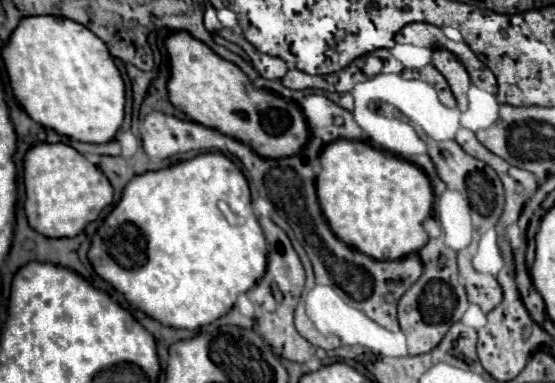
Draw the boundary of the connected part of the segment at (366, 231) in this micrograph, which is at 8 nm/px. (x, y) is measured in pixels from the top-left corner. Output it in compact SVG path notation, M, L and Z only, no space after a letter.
M334 140L334 144L328 144L320 154L316 190L322 212L336 238L374 260L400 260L402 256L418 252L428 242L422 222L432 214L434 192L428 176L408 160L400 160L392 154L386 156L386 152L360 140Z

